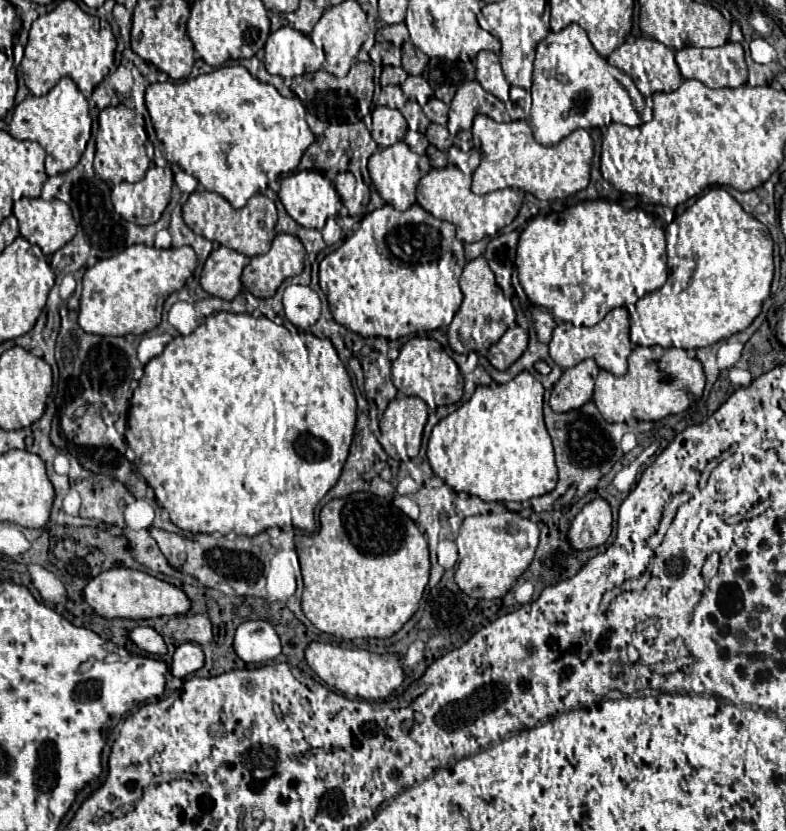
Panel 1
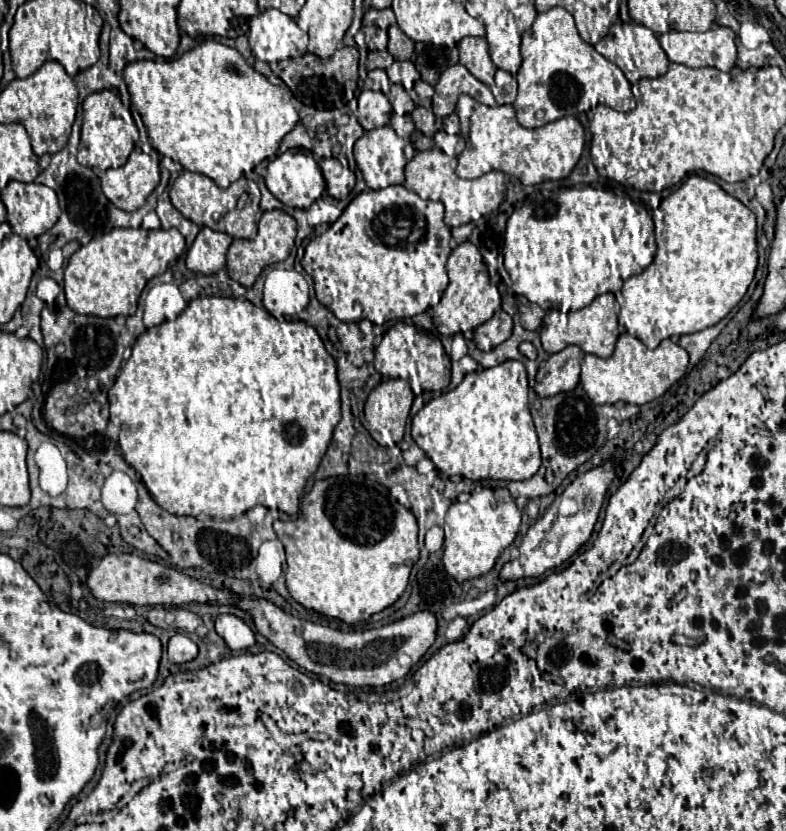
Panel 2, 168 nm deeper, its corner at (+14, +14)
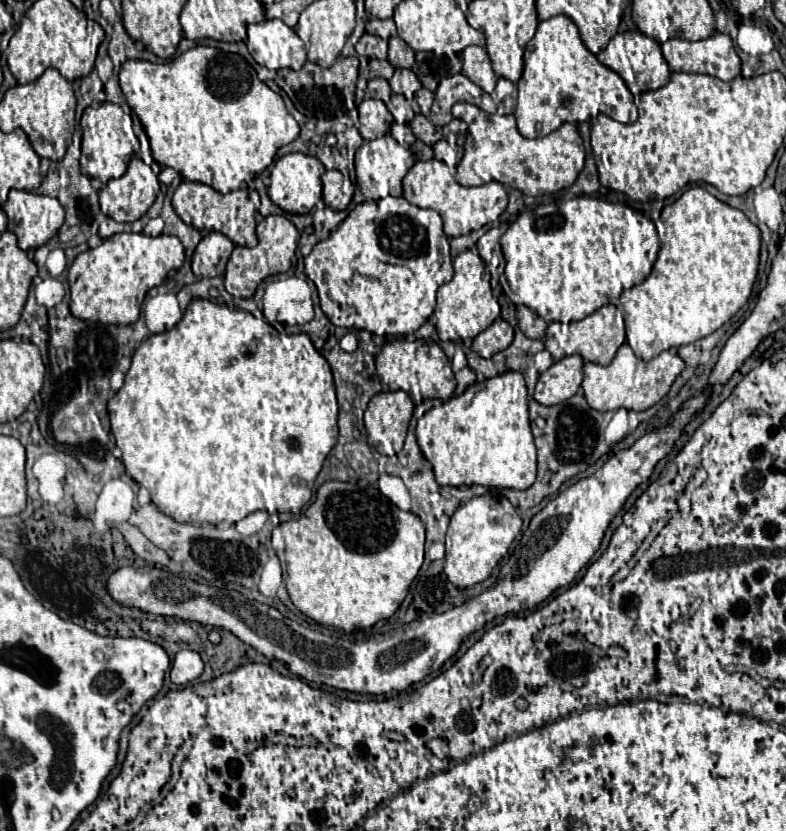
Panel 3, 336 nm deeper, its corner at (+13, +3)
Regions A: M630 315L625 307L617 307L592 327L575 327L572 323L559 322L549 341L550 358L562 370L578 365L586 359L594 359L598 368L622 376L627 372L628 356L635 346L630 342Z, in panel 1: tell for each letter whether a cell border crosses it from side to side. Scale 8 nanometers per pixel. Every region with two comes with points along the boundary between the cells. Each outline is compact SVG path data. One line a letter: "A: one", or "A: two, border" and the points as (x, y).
A: one

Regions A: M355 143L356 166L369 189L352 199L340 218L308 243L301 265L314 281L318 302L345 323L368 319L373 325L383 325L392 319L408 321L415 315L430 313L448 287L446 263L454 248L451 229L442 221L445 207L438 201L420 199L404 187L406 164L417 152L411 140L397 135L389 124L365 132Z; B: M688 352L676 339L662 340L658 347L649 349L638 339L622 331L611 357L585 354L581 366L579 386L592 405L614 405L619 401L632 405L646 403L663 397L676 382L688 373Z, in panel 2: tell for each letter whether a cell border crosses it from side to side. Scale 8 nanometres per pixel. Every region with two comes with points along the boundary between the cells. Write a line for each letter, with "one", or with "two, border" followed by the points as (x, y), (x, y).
A: two, border (402, 184), (392, 184), (380, 189), (369, 189)
B: one

